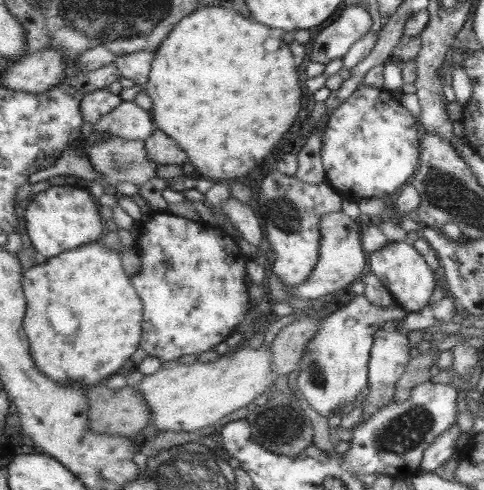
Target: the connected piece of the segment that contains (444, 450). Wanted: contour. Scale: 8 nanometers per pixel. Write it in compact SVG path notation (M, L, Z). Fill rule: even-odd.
M457 422L448 428L448 431L440 434L423 453L423 459L419 464L422 471L434 472L438 466L446 461L457 451L457 443L461 436L461 429Z

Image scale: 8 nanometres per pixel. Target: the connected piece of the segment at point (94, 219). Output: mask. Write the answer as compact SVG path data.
M69 184L50 186L47 190L34 194L23 205L26 209L24 222L28 238L41 260L44 256L50 258L79 246L96 243L102 240L107 231L102 224L100 207L94 203L92 194Z

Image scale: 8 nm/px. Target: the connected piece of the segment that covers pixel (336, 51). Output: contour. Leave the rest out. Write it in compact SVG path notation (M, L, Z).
M360 4L344 8L338 20L324 28L312 44L311 62L328 64L342 58L354 42L371 32L372 18Z

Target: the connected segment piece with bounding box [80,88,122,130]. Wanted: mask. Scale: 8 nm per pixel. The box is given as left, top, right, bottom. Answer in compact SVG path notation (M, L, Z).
M107 88L83 95L80 101L80 114L82 114L88 130L92 129L94 124L98 124L102 116L106 116L111 110L114 110L121 101L120 95L112 94Z

